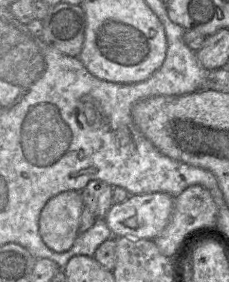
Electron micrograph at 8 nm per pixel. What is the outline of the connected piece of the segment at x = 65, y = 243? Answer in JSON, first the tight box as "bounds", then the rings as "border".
{"bounds":[39,191,83,251],"border":[[[65,191],[47,201],[39,216],[39,233],[52,251],[68,251],[79,234],[83,210],[80,191]]]}

